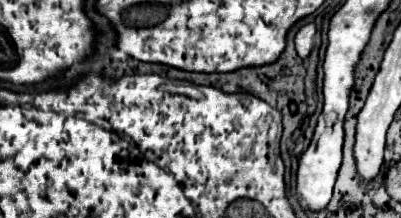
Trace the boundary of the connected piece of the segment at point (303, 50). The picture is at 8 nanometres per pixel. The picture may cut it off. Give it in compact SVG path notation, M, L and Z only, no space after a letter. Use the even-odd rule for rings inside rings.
M308 22L308 24L304 24L298 32L296 32L296 36L294 36L294 44L296 44L296 52L298 52L298 56L300 58L308 58L308 54L310 54L310 50L312 50L312 38L314 38L314 24L312 22Z

